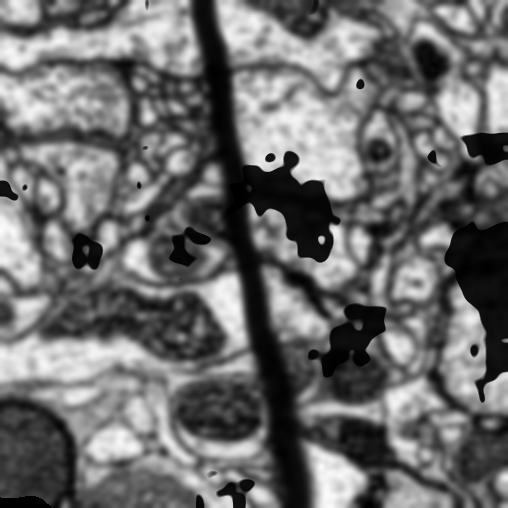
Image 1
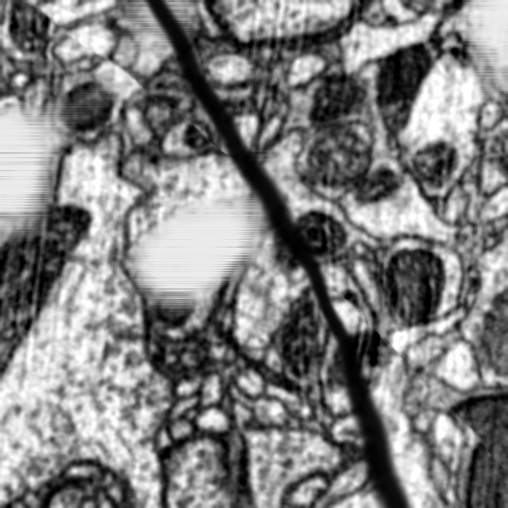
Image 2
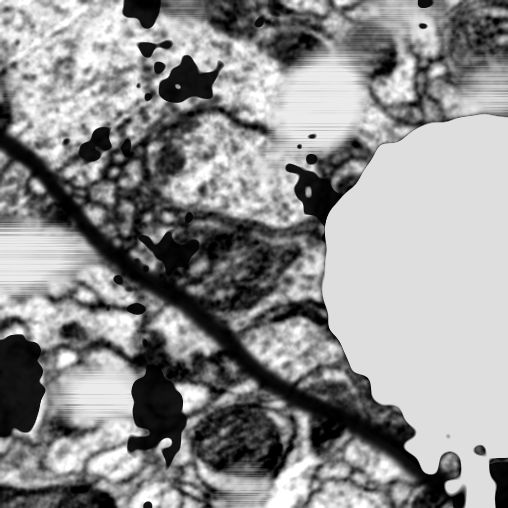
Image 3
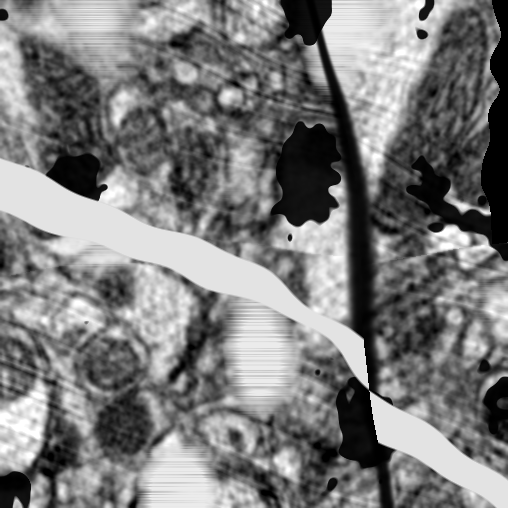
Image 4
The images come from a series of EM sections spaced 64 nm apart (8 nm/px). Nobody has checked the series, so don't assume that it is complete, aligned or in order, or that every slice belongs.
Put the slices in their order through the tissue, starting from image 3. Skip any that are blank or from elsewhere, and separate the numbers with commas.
3, 2, 1, 4

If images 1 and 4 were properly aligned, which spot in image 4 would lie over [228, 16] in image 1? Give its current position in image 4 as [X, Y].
[376, 146]

